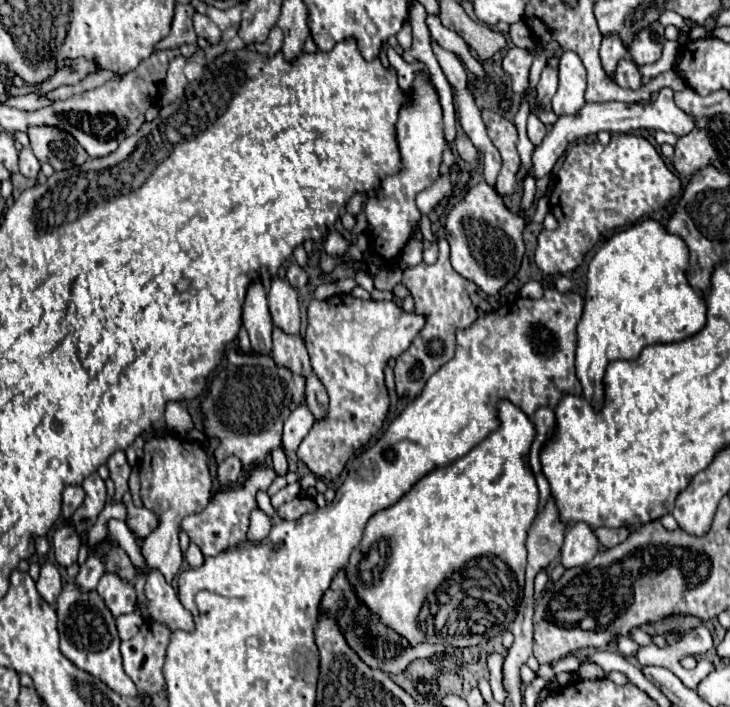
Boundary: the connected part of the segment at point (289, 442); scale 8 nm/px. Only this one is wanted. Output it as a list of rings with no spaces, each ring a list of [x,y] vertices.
[[[300,404],[286,420],[284,420],[284,436],[282,436],[282,446],[286,452],[298,450],[300,442],[306,438],[314,424],[314,416],[308,410],[306,404]]]

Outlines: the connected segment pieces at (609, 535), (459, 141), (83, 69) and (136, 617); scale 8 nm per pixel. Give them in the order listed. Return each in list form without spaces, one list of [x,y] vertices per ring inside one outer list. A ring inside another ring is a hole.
[[[596,528],[594,532],[596,532],[600,544],[608,546],[608,548],[624,542],[628,538],[628,534],[630,534],[628,528]]]
[[[464,134],[456,138],[456,152],[464,162],[476,162],[478,160],[478,148]]]
[[[76,58],[76,60],[66,60],[62,68],[58,68],[48,80],[42,80],[40,84],[36,84],[36,92],[38,94],[46,94],[56,90],[58,86],[76,86],[78,82],[82,82],[86,76],[98,72],[98,64],[96,60],[88,60],[88,58]]]
[[[138,610],[116,618],[116,626],[118,626],[118,632],[120,632],[122,640],[130,640],[140,630],[140,624],[144,624],[144,618],[140,616]]]

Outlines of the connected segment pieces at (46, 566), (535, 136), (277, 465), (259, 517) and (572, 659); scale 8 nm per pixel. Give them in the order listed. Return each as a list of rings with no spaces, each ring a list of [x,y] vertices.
[[[44,562],[40,566],[40,578],[36,582],[36,588],[40,592],[40,596],[48,602],[48,604],[56,604],[56,598],[62,590],[62,578],[60,578],[60,572],[56,568],[56,564],[50,564],[50,562]]]
[[[530,114],[528,116],[528,138],[530,138],[530,142],[536,146],[536,144],[540,144],[540,140],[544,140],[544,136],[546,136],[546,126],[538,120],[538,116],[536,114]]]
[[[276,448],[276,450],[272,452],[272,456],[274,456],[274,470],[284,476],[284,474],[288,472],[288,462],[286,462],[284,450],[282,450],[282,448]]]
[[[254,510],[252,516],[250,516],[250,530],[248,530],[248,540],[250,542],[260,542],[268,536],[272,528],[272,522],[270,518],[262,512],[262,510]]]
[[[566,656],[566,658],[554,662],[554,670],[556,670],[556,674],[558,674],[558,672],[576,672],[578,666],[580,666],[578,656]]]

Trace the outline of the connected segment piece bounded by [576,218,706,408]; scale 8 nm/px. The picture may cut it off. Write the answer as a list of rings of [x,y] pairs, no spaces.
[[[646,218],[638,224],[632,224],[628,230],[614,234],[598,248],[598,252],[590,260],[586,276],[586,306],[578,324],[576,374],[582,382],[586,400],[590,400],[594,408],[600,408],[602,404],[602,376],[610,360],[634,360],[636,354],[644,350],[644,346],[656,342],[680,342],[704,328],[706,302],[688,284],[688,278],[684,274],[684,268],[688,268],[688,260],[690,252],[684,240],[680,240],[680,236],[676,234],[670,234],[654,218]]]

